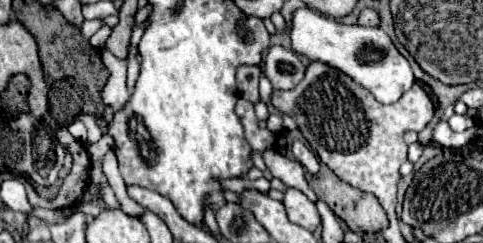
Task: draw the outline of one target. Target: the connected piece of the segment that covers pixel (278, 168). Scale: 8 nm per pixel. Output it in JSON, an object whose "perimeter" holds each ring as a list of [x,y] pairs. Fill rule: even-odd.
{"perimeter":[[[266,150],[266,152],[262,152],[262,158],[264,158],[264,162],[266,162],[266,166],[268,166],[268,170],[272,172],[272,176],[276,176],[276,178],[280,178],[286,186],[294,186],[294,188],[298,188],[298,190],[302,190],[312,202],[316,202],[318,200],[318,196],[314,194],[314,190],[310,188],[310,184],[306,182],[306,176],[304,176],[304,168],[302,168],[302,164],[300,162],[296,162],[296,160],[290,160],[290,158],[286,158],[286,156],[282,156],[282,154],[278,154],[276,150]]]}

